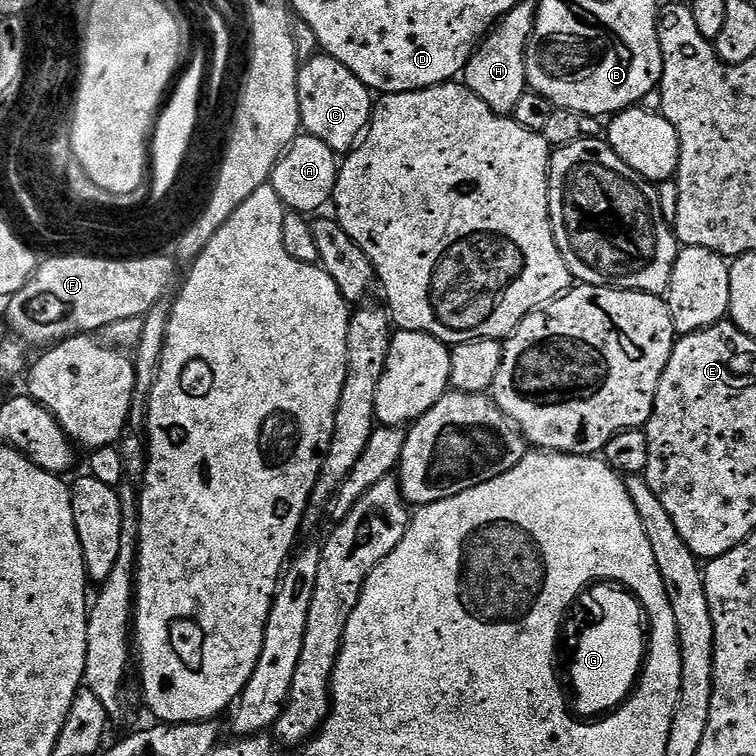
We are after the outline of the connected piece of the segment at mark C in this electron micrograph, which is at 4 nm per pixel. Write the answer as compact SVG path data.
M327 54L311 56L303 61L298 74L298 106L300 123L307 135L326 142L338 154L347 154L356 147L372 121L373 93L357 78Z

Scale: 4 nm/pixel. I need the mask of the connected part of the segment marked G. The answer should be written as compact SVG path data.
M606 574L582 578L582 582L575 587L574 594L570 595L558 626L557 688L561 689L565 715L573 722L584 725L597 725L598 722L604 722L614 714L624 711L624 708L627 708L634 699L636 690L640 689L651 657L651 650L644 650L644 648L652 648L653 628L651 611L642 612L640 614L642 620L638 624L636 608L647 608L643 596L640 596L627 581Z

